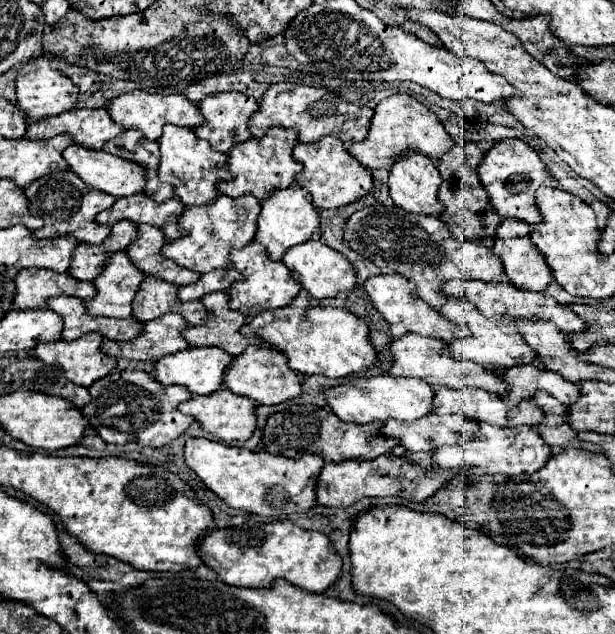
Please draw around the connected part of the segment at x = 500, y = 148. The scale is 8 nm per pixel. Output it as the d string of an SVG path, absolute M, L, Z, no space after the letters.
M506 138L506 140L500 140L498 144L494 144L490 148L490 152L484 154L484 160L482 160L478 172L480 172L482 184L492 200L494 210L502 218L518 218L528 224L542 222L542 214L536 208L536 190L540 186L558 188L556 180L550 176L546 164L540 160L538 152L518 138Z

